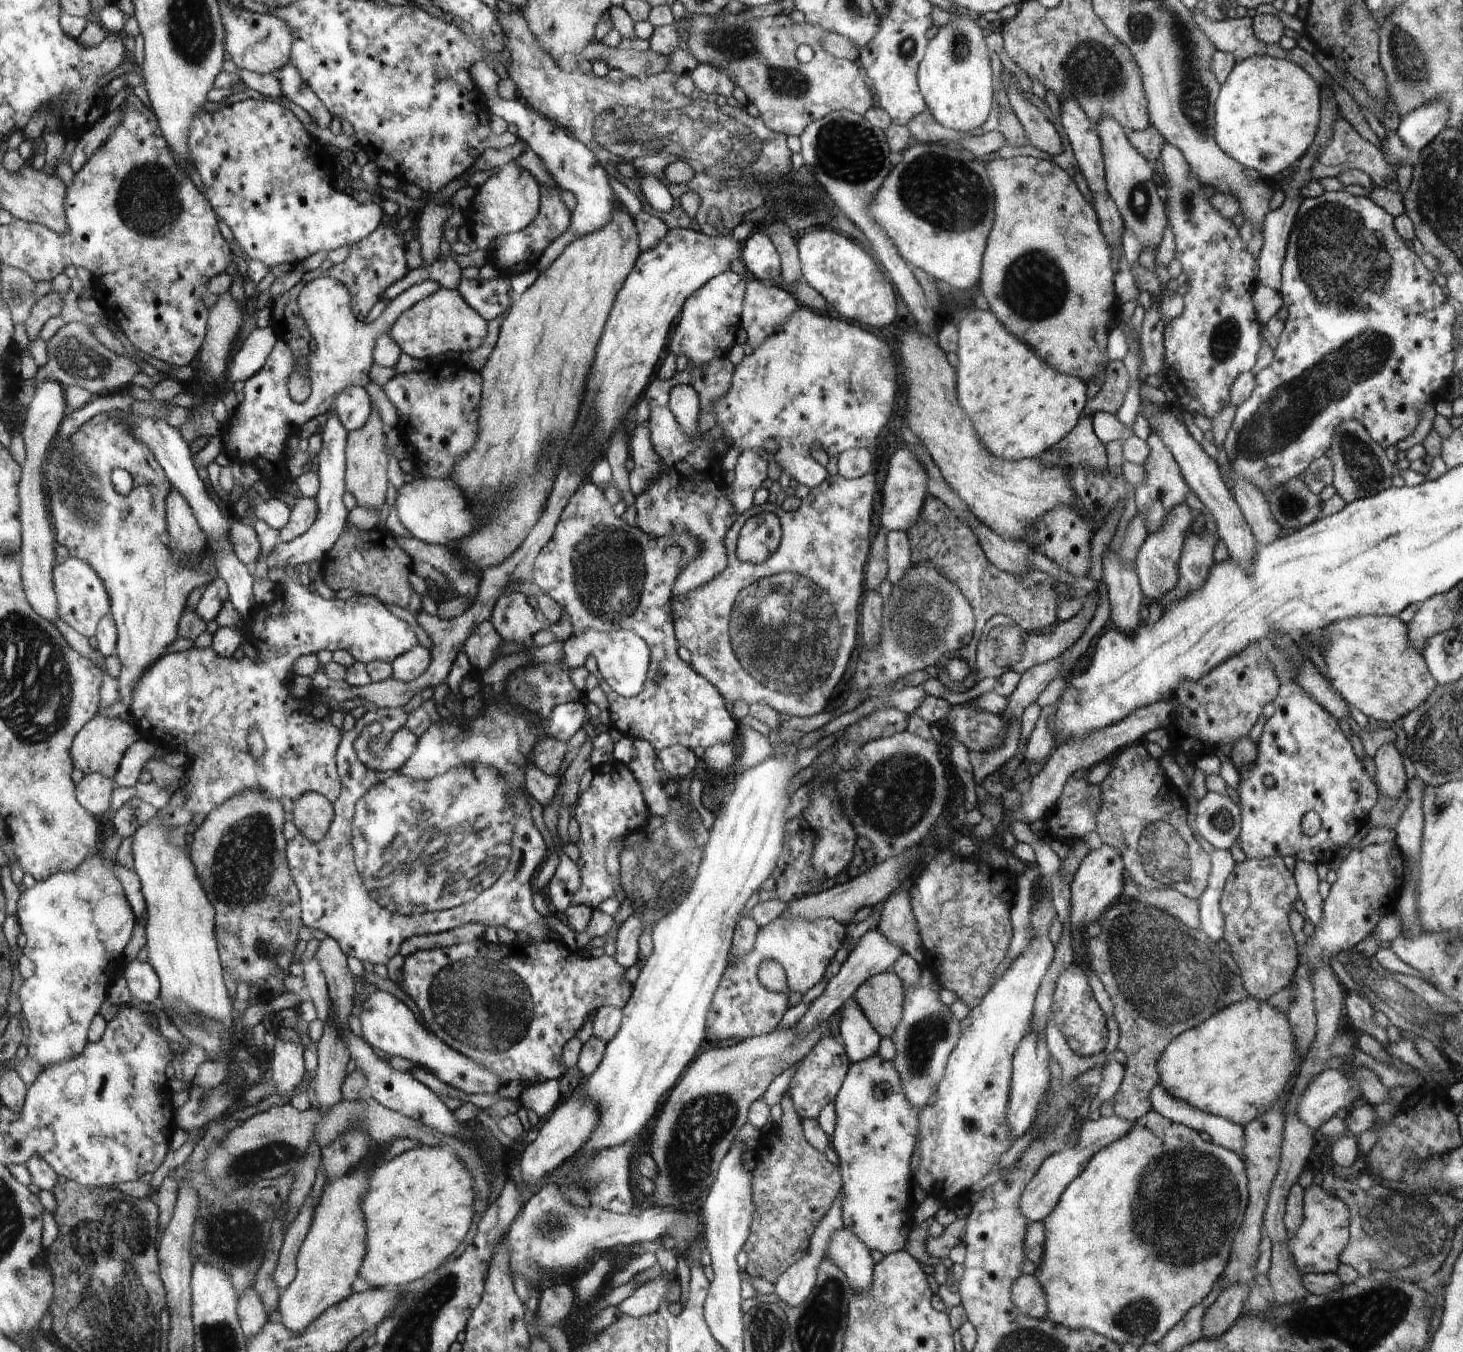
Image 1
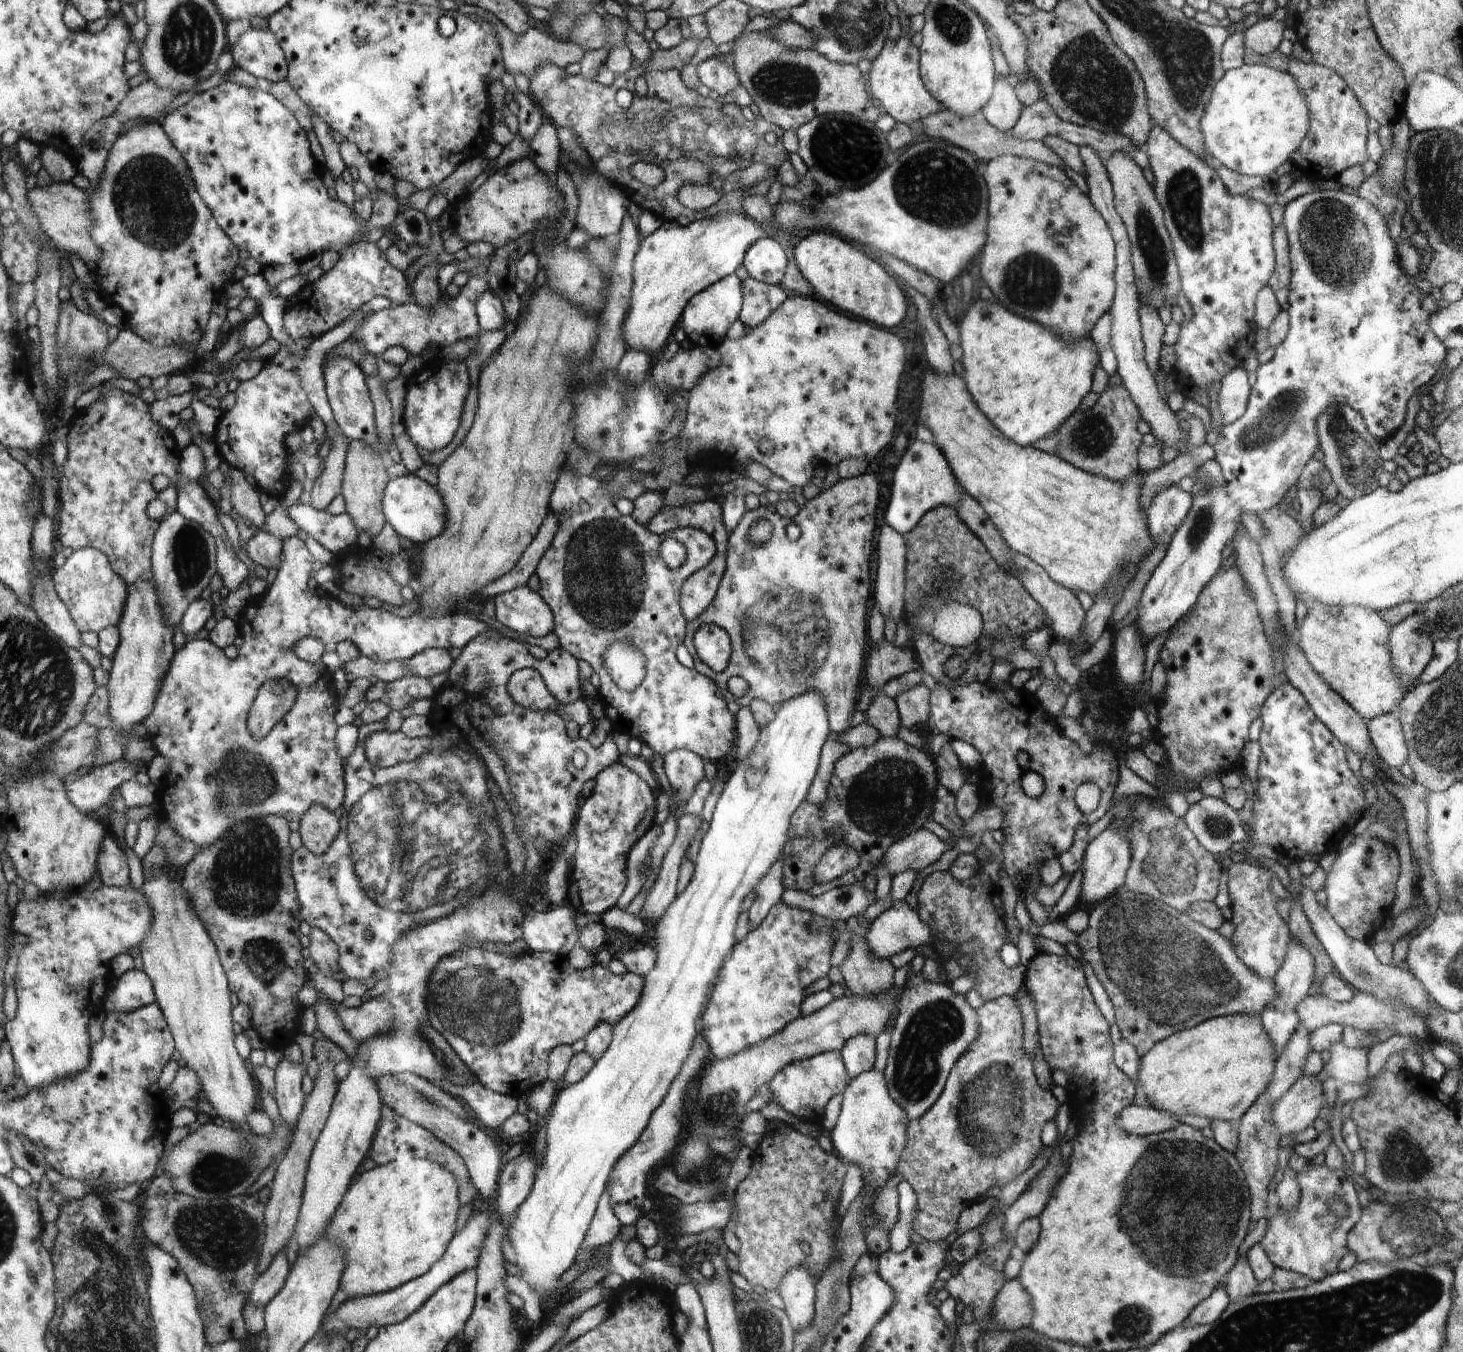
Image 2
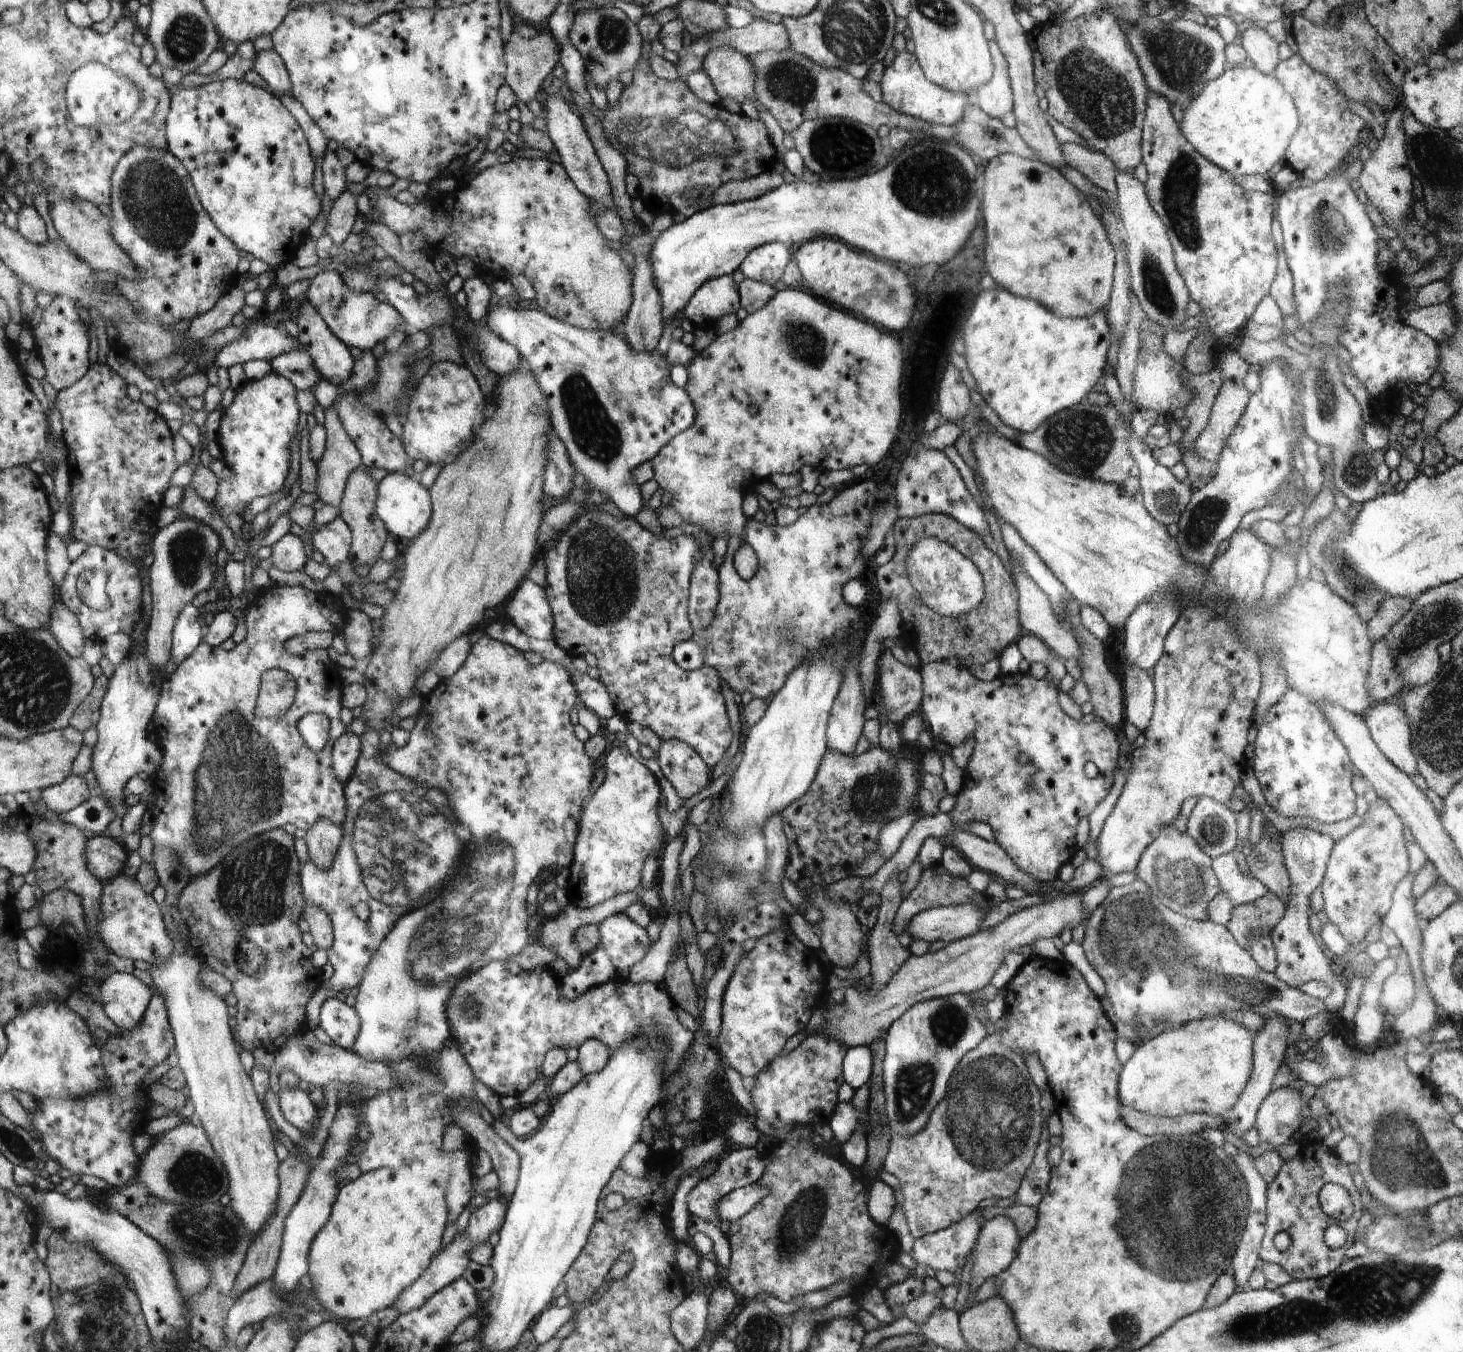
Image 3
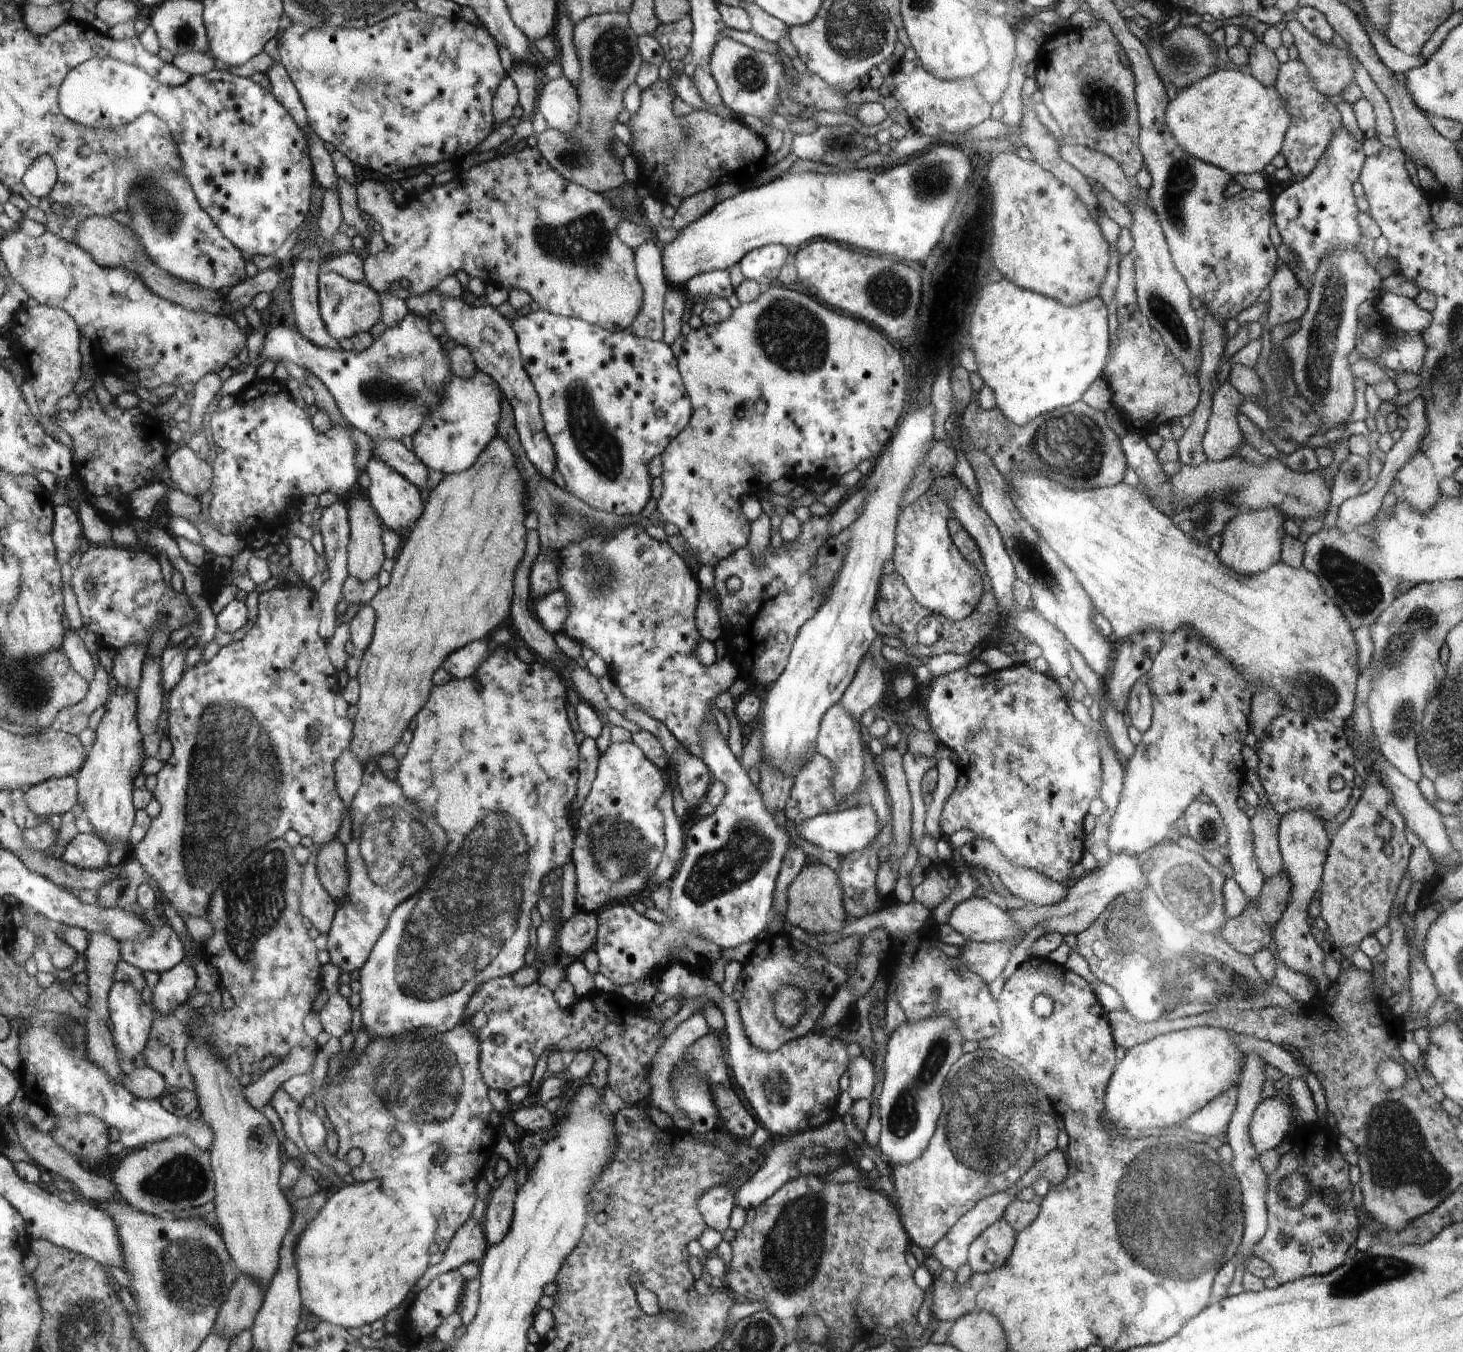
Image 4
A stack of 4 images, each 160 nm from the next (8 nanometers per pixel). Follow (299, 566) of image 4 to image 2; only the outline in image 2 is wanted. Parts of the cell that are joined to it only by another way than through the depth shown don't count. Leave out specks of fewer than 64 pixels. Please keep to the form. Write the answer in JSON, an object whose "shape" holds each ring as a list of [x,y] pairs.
{"shape":[[[260,530],[249,538],[243,549],[257,565],[270,569],[279,567],[282,547],[281,538]]]}

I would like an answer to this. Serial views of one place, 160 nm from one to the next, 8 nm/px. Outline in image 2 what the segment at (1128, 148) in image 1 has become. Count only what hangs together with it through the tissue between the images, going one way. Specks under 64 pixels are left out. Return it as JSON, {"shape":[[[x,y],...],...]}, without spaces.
{"shape":[[[1112,153],[1107,158],[1105,167],[1113,188],[1116,210],[1125,224],[1131,242],[1131,261],[1140,298],[1150,292],[1152,296],[1147,300],[1148,305],[1155,306],[1157,310],[1166,302],[1174,306],[1181,290],[1181,280],[1172,241],[1163,221],[1163,210],[1154,188],[1146,181],[1140,166],[1126,153]]]}

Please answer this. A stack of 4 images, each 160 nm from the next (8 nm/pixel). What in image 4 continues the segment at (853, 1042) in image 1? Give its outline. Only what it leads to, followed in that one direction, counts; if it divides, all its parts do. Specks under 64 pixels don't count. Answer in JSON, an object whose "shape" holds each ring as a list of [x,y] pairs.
{"shape":[[[868,1055],[849,1061],[849,1093],[852,1100],[871,1099],[877,1083],[874,1065]]]}

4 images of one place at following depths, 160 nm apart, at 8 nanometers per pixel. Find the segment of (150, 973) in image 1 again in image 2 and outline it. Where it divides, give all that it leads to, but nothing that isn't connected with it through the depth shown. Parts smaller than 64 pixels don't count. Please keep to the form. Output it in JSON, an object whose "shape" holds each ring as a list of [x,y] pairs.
{"shape":[[[145,969],[127,972],[111,983],[105,994],[106,1002],[102,1009],[108,1013],[135,1011],[156,1003],[156,987]]]}

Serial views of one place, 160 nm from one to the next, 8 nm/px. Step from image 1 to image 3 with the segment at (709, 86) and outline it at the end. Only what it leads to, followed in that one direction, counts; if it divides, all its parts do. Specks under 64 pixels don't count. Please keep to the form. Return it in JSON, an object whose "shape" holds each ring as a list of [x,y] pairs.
{"shape":[[[714,48],[706,54],[703,70],[708,74],[708,78],[712,80],[712,85],[718,94],[718,97],[724,101],[734,100],[740,106],[745,101],[756,103],[756,66],[752,66],[752,58],[746,54],[742,54],[734,48]]]}

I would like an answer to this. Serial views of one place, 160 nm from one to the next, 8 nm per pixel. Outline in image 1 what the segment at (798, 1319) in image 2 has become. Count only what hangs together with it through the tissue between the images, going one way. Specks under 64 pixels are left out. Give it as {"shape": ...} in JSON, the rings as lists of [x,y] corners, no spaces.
{"shape":[[[839,1194],[831,1209],[828,1209],[827,1217],[815,1230],[812,1237],[811,1249],[808,1254],[792,1263],[775,1282],[772,1287],[780,1301],[790,1306],[798,1306],[810,1294],[816,1280],[816,1271],[820,1261],[824,1258],[826,1247],[835,1230],[844,1227],[841,1217],[841,1202],[843,1194]]]}

